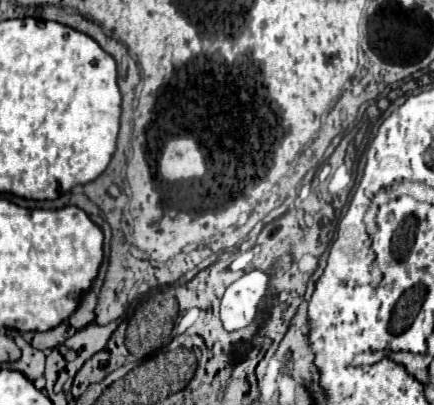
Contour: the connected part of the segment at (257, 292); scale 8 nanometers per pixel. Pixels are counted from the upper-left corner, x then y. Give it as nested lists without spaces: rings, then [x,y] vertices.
[[[261,271],[245,273],[231,283],[221,299],[223,327],[247,327],[259,313],[259,305],[269,289],[269,277]]]

